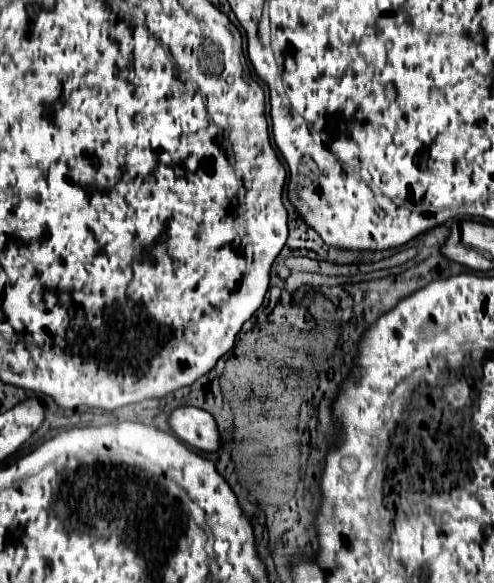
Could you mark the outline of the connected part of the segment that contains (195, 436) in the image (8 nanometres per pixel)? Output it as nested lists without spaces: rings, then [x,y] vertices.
[[[179,407],[169,417],[171,429],[185,443],[201,451],[219,451],[221,435],[211,413],[197,407]]]

